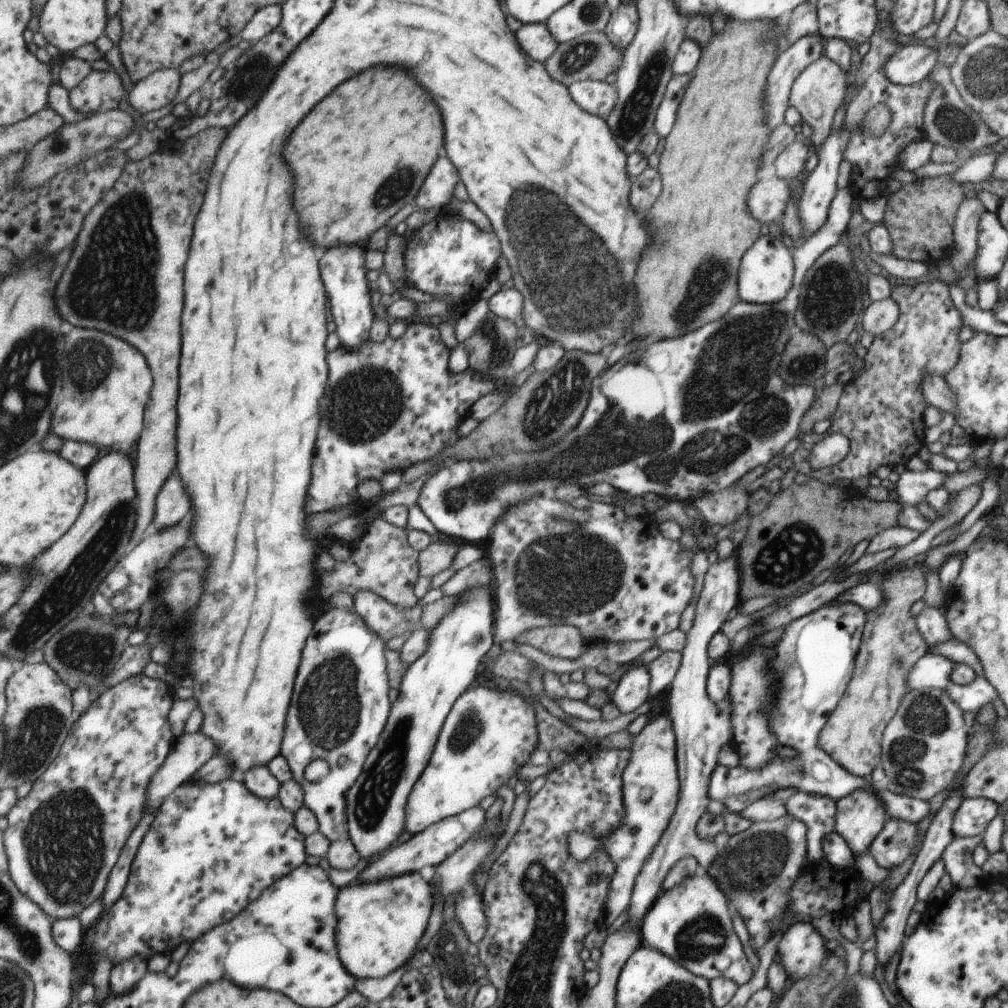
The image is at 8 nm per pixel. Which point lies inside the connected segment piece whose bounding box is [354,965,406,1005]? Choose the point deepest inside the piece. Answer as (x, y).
(373, 990)

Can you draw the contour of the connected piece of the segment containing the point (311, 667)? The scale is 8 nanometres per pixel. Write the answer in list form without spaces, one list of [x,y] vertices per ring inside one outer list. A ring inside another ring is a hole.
[[[333,606],[316,622],[314,632],[304,650],[304,664],[300,666],[296,700],[292,704],[292,716],[288,720],[288,732],[282,753],[290,760],[295,779],[304,787],[306,806],[319,818],[320,832],[328,836],[332,842],[348,837],[348,791],[360,776],[364,761],[370,750],[376,746],[390,714],[390,684],[386,672],[388,662],[384,656],[384,648],[384,640],[368,628],[355,609]],[[322,759],[330,762],[330,774],[320,782],[310,782],[306,778],[306,768],[315,760]]]

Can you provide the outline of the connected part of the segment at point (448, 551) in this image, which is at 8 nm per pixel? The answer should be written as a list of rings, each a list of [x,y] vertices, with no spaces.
[[[445,538],[430,543],[428,548],[419,551],[419,576],[433,577],[449,568],[461,546],[460,543]]]

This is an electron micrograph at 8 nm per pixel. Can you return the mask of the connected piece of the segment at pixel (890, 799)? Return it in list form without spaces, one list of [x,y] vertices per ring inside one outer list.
[[[836,598],[827,601],[818,610],[788,623],[778,642],[768,652],[774,658],[768,660],[768,674],[776,678],[772,684],[772,702],[768,704],[768,720],[772,720],[772,732],[780,746],[798,750],[794,758],[776,756],[768,766],[760,770],[746,770],[717,764],[708,780],[708,798],[726,800],[730,796],[742,796],[760,788],[796,788],[800,792],[828,796],[840,800],[856,790],[872,790],[880,796],[886,806],[887,818],[919,823],[932,812],[929,800],[900,796],[890,792],[883,784],[874,783],[870,777],[863,778],[848,772],[839,762],[818,746],[824,724],[838,706],[852,680],[856,654],[859,654],[860,640],[867,624],[866,612],[855,604],[840,604]]]

